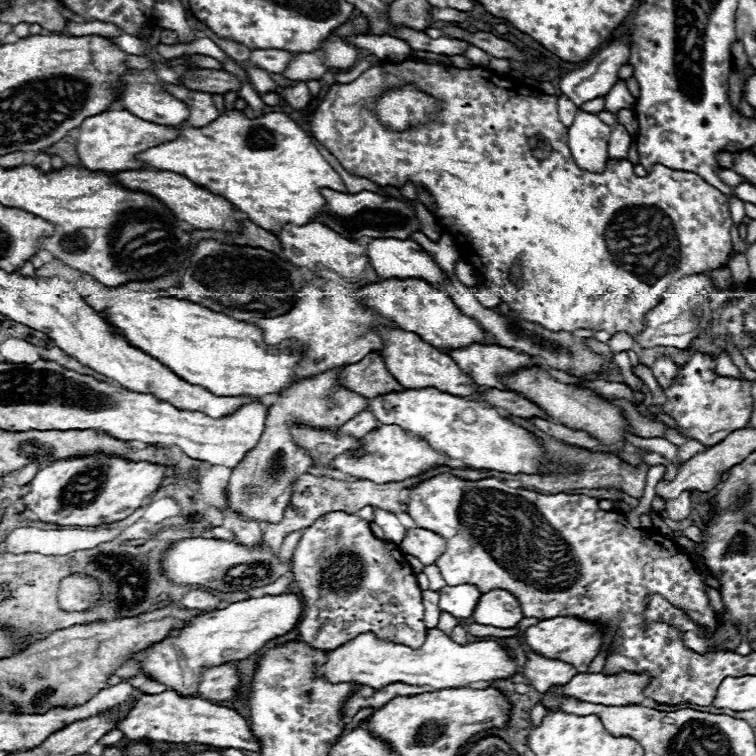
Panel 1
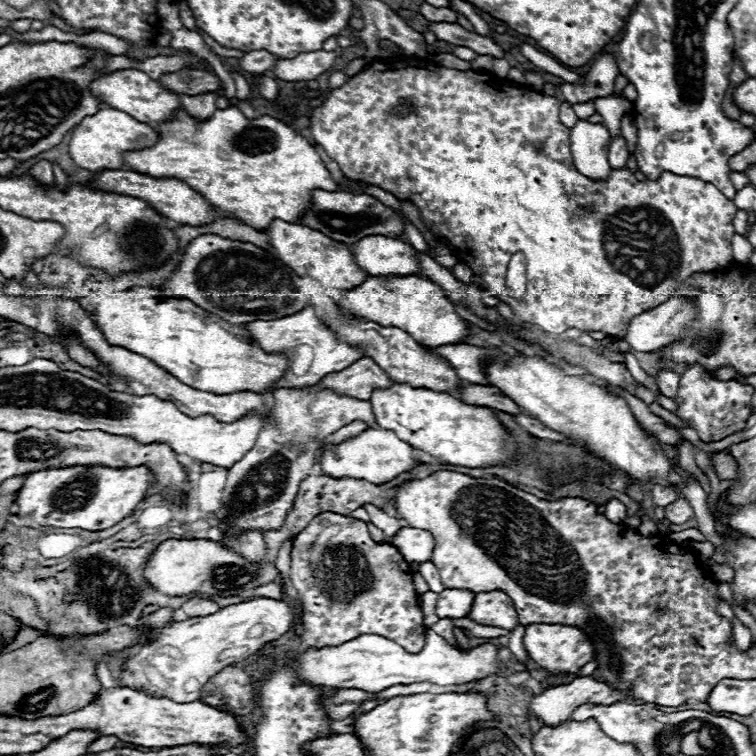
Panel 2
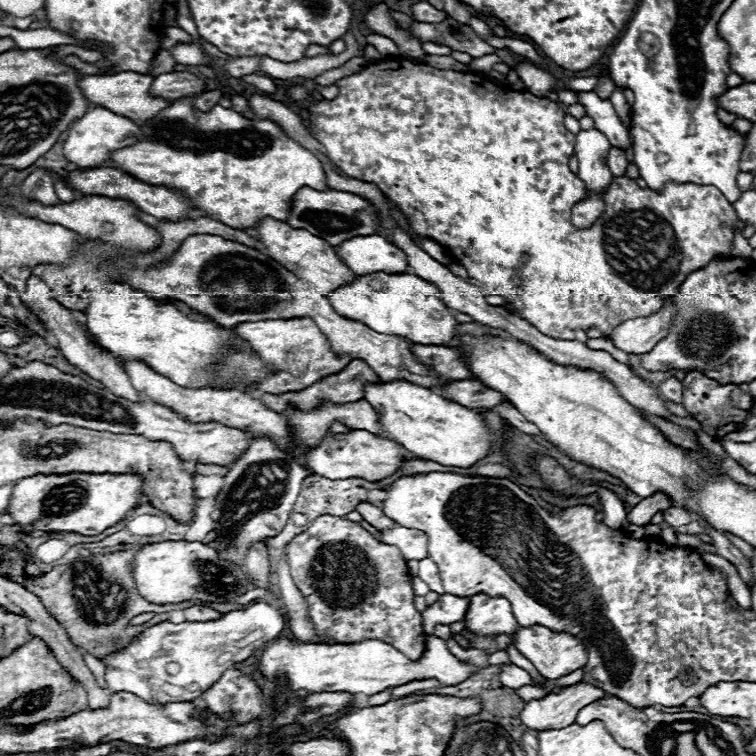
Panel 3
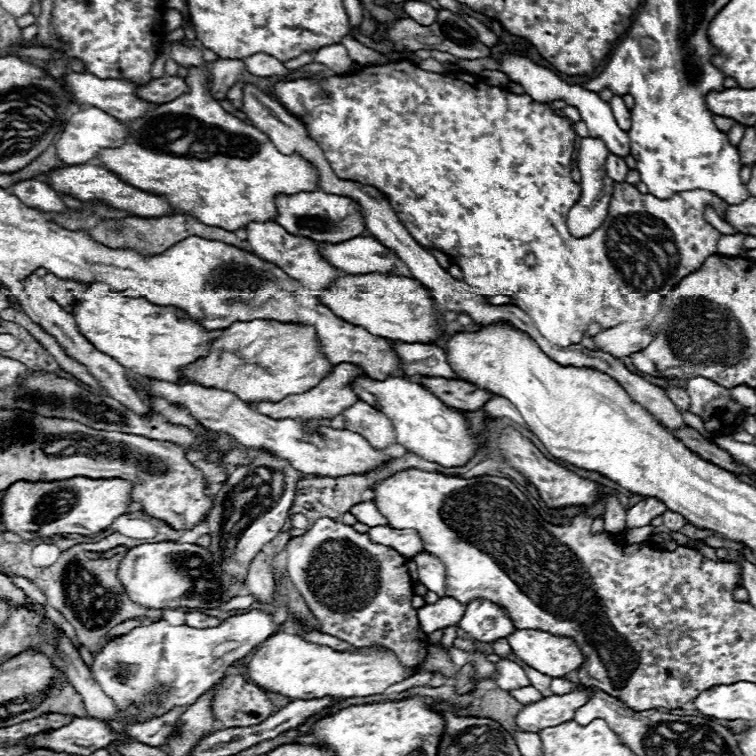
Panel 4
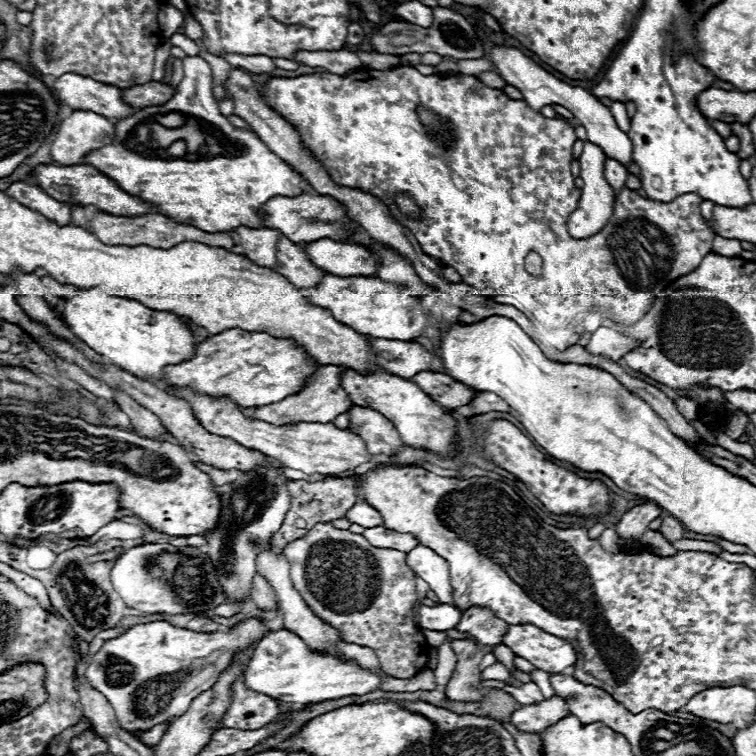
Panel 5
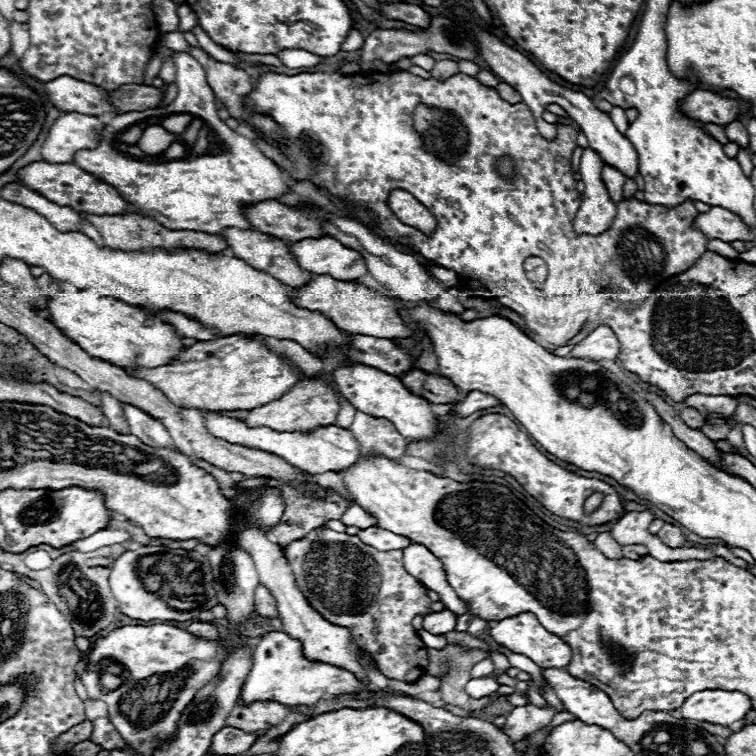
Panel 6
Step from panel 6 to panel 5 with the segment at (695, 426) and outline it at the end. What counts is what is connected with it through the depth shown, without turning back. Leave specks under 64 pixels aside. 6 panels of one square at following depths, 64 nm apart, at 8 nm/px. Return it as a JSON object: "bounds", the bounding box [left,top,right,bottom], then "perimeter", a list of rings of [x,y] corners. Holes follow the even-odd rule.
{"bounds":[676,396,698,422],"perimeter":[[[678,396],[676,406],[678,406],[680,414],[684,414],[684,418],[686,418],[688,422],[698,420],[698,406],[696,406],[690,398],[686,398],[686,396]]]}

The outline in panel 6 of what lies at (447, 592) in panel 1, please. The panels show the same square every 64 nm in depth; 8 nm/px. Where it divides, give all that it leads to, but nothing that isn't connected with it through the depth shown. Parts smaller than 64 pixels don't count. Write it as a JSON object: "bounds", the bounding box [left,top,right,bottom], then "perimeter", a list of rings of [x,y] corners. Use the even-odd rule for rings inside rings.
{"bounds":[424,610,456,636],"perimeter":[[[450,610],[432,612],[432,614],[424,616],[424,630],[434,636],[444,636],[444,634],[452,632],[454,626],[456,626],[456,614]]]}

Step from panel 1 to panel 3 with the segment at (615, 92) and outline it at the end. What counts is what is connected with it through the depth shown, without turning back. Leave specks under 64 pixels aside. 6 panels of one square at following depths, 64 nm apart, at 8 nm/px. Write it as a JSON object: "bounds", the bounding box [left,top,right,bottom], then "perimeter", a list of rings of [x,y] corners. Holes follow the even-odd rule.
{"bounds":[576,92,630,150],"perimeter":[[[576,92],[576,96],[578,104],[584,106],[586,116],[594,120],[594,128],[608,138],[610,146],[620,146],[620,150],[626,150],[630,146],[628,128],[620,124],[612,102],[596,96],[594,92]]]}

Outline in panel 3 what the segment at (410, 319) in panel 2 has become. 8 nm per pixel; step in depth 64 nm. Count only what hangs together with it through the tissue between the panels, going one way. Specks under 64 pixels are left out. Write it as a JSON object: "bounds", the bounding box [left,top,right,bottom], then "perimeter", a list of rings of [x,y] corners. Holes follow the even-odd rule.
{"bounds":[326,274,456,344],"perimeter":[[[366,274],[358,276],[352,284],[340,286],[326,296],[332,308],[356,322],[364,322],[370,330],[380,334],[404,336],[414,344],[446,344],[456,334],[456,320],[444,306],[436,288],[426,284],[414,274]]]}

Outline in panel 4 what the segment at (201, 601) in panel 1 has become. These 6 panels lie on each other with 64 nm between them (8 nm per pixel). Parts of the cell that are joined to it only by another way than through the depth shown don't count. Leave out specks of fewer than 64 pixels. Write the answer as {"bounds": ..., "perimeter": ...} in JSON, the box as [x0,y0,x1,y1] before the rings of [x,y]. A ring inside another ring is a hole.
{"bounds":[186,610,220,628],"perimeter":[[[194,610],[194,612],[188,612],[186,614],[186,624],[188,626],[196,626],[196,628],[204,628],[204,626],[218,626],[220,620],[218,618],[212,618],[212,616],[206,616],[206,614],[198,612],[198,610]]]}

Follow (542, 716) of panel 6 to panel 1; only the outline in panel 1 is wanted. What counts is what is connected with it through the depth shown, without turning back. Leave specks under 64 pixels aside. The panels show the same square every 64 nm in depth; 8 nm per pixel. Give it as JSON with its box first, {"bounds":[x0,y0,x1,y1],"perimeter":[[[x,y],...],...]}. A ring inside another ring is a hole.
{"bounds":[540,674,648,712],"perimeter":[[[576,674],[572,682],[566,686],[554,686],[550,688],[542,698],[540,704],[548,712],[562,710],[560,708],[560,698],[576,698],[580,702],[592,702],[592,704],[604,704],[604,706],[620,706],[620,704],[640,704],[644,700],[644,686],[648,684],[648,674],[620,674],[620,676],[604,676],[604,674]]]}

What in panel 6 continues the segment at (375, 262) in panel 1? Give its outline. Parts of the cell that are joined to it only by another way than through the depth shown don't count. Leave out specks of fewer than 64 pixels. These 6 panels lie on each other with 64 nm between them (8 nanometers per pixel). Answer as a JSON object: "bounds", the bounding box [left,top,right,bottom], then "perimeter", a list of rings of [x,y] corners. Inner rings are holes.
{"bounds":[290,238,368,278],"perimeter":[[[304,238],[300,242],[290,244],[292,254],[296,254],[296,262],[304,266],[304,270],[312,270],[312,274],[332,274],[332,278],[360,278],[368,274],[364,258],[340,244],[338,240],[324,238]]]}

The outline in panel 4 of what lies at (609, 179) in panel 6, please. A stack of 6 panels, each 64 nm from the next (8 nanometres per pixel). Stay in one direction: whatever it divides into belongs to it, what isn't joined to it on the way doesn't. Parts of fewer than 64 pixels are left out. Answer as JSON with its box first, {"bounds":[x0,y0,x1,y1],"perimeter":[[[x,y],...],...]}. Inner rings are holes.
{"bounds":[606,154,628,182],"perimeter":[[[608,154],[606,158],[606,174],[614,180],[614,182],[624,182],[626,174],[628,174],[628,166],[624,162],[624,158]]]}

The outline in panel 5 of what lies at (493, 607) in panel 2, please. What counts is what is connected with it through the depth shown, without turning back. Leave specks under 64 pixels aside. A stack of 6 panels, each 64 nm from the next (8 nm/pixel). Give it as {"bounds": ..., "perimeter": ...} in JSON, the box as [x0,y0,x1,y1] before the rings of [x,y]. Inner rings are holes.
{"bounds":[456,608,506,646],"perimeter":[[[482,608],[464,610],[456,630],[472,634],[484,646],[496,646],[502,642],[502,634],[506,632],[506,622],[500,620],[494,612]]]}

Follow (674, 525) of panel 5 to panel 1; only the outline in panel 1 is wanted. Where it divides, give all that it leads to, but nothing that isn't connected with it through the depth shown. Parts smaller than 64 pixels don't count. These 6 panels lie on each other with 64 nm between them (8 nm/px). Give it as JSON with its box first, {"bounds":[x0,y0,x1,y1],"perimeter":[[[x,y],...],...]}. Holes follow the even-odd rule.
{"bounds":[666,490,692,520],"perimeter":[[[684,490],[676,500],[668,500],[666,502],[666,516],[670,520],[684,520],[690,516],[690,510],[692,510],[692,504],[690,504],[690,492]]]}

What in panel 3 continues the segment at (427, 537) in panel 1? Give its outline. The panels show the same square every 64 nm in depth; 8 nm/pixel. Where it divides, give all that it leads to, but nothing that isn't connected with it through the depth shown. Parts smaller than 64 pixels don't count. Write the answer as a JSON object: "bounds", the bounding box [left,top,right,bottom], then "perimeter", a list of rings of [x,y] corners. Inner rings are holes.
{"bounds":[380,526,428,560],"perimeter":[[[396,526],[396,528],[380,530],[380,542],[396,546],[406,560],[422,560],[428,556],[426,552],[428,538],[424,532],[414,530],[414,528]]]}

